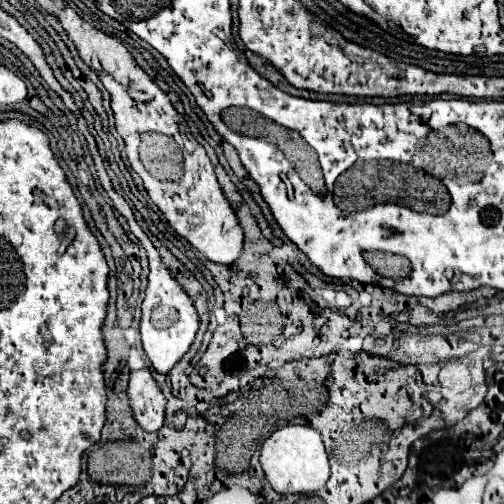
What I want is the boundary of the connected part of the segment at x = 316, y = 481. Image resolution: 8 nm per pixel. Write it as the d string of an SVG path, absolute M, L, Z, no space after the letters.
M288 425L274 431L262 445L260 463L272 489L282 495L312 493L322 489L330 479L330 463L322 435L310 425Z

